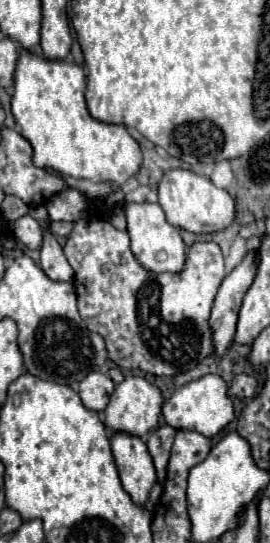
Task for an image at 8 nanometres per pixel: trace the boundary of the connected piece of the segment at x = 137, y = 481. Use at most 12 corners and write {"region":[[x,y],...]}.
{"region":[[111,437],[123,489],[145,505],[155,467],[145,441]]}

